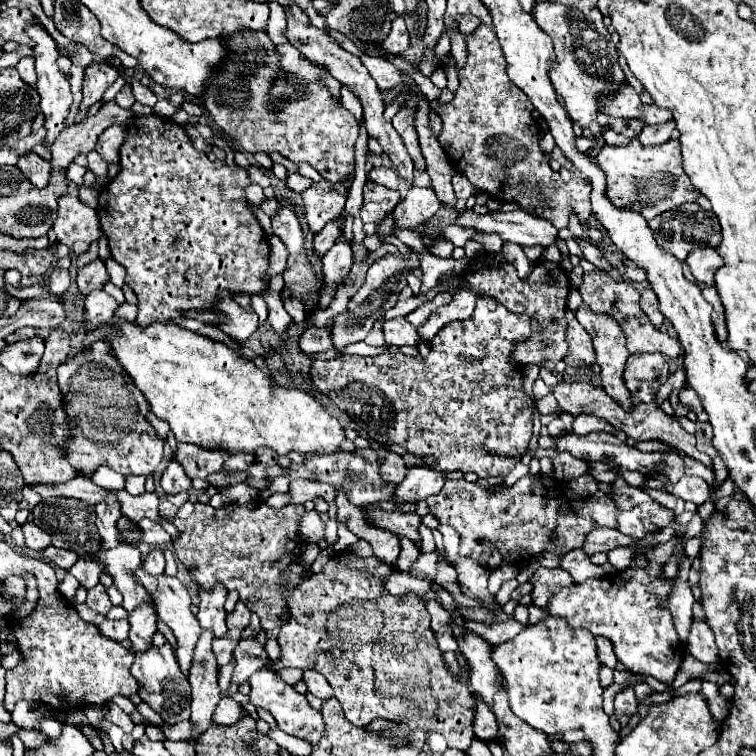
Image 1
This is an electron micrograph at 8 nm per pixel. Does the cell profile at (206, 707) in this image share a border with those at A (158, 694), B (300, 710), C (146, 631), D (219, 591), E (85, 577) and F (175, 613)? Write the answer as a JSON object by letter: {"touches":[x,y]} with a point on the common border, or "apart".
{"A":{"touches":[190,697]},"B":"apart","C":"apart","D":{"touches":[210,629]},"E":"apart","F":{"touches":[193,652]}}

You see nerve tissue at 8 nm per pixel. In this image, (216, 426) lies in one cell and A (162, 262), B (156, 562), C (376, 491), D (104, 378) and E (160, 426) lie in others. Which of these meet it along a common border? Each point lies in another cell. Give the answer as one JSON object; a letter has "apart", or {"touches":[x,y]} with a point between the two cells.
{"A":{"touches":[152,322]},"B":"apart","C":{"touches":[323,454]},"D":{"touches":[127,373]},"E":{"touches":[161,419]}}

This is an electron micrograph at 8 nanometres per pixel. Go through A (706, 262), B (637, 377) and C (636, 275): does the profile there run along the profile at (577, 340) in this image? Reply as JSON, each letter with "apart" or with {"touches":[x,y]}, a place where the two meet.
{"A":"apart","B":"apart","C":"apart"}

